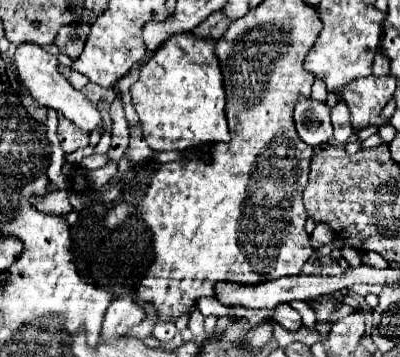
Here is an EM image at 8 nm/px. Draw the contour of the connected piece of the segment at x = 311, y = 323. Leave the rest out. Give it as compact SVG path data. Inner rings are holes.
M295 300L293 302L289 302L289 305L299 312L305 326L315 328L317 325L315 311L310 308L306 302Z

